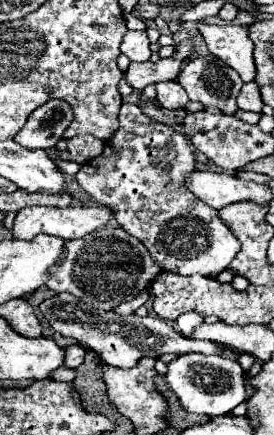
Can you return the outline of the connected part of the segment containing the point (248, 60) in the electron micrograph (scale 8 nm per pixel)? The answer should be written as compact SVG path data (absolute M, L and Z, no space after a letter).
M199 21L185 22L181 27L186 30L195 27L203 35L209 51L217 55L223 63L233 67L241 75L243 83L255 79L254 44L249 39L245 27L237 25L217 27L217 25L203 25Z

